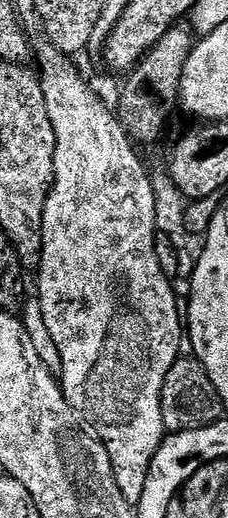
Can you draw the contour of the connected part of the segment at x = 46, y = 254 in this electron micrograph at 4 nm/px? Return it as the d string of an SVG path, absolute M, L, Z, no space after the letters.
M50 47L43 53L43 69L41 80L45 91L45 103L49 107L49 119L55 132L55 183L47 196L43 212L43 252L37 262L39 268L39 305L43 308L43 321L59 348L59 361L63 364L61 384L63 393L71 400L71 404L83 414L84 418L97 430L107 446L111 461L115 464L115 478L126 495L127 500L138 502L145 491L147 472L151 470L157 451L163 446L165 430L161 415L161 393L165 387L165 375L169 375L169 367L181 356L182 345L185 345L185 321L181 316L181 301L175 298L175 289L159 262L159 253L155 250L157 236L157 207L154 206L154 189L150 181L148 166L139 158L140 150L133 144L131 136L119 122L119 114L111 109L94 93L87 89L87 81L79 74L72 58L58 48Z

